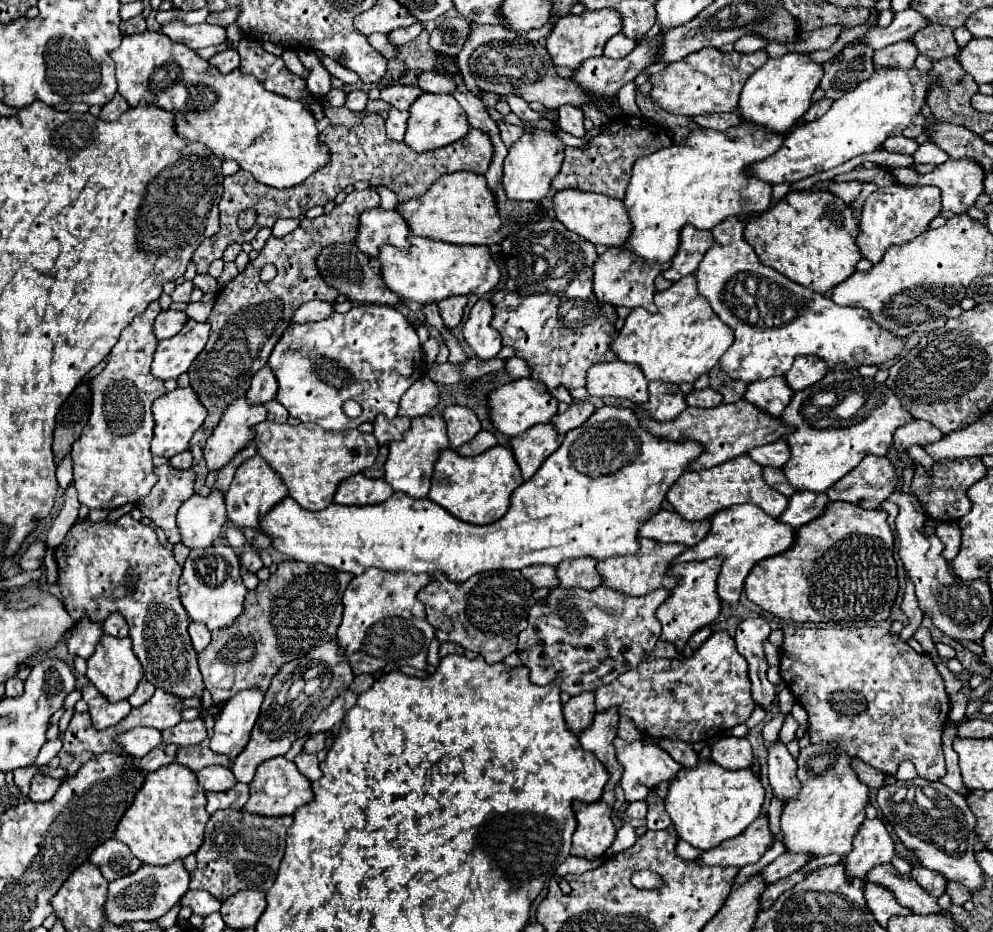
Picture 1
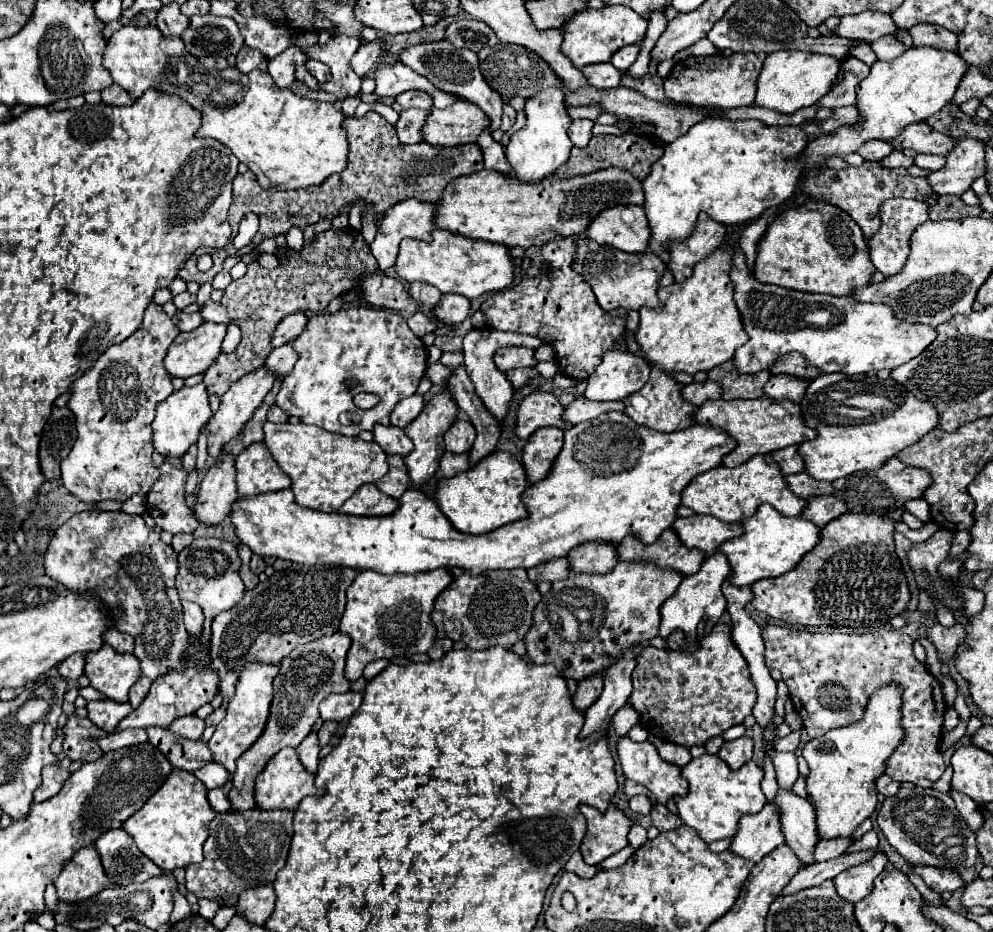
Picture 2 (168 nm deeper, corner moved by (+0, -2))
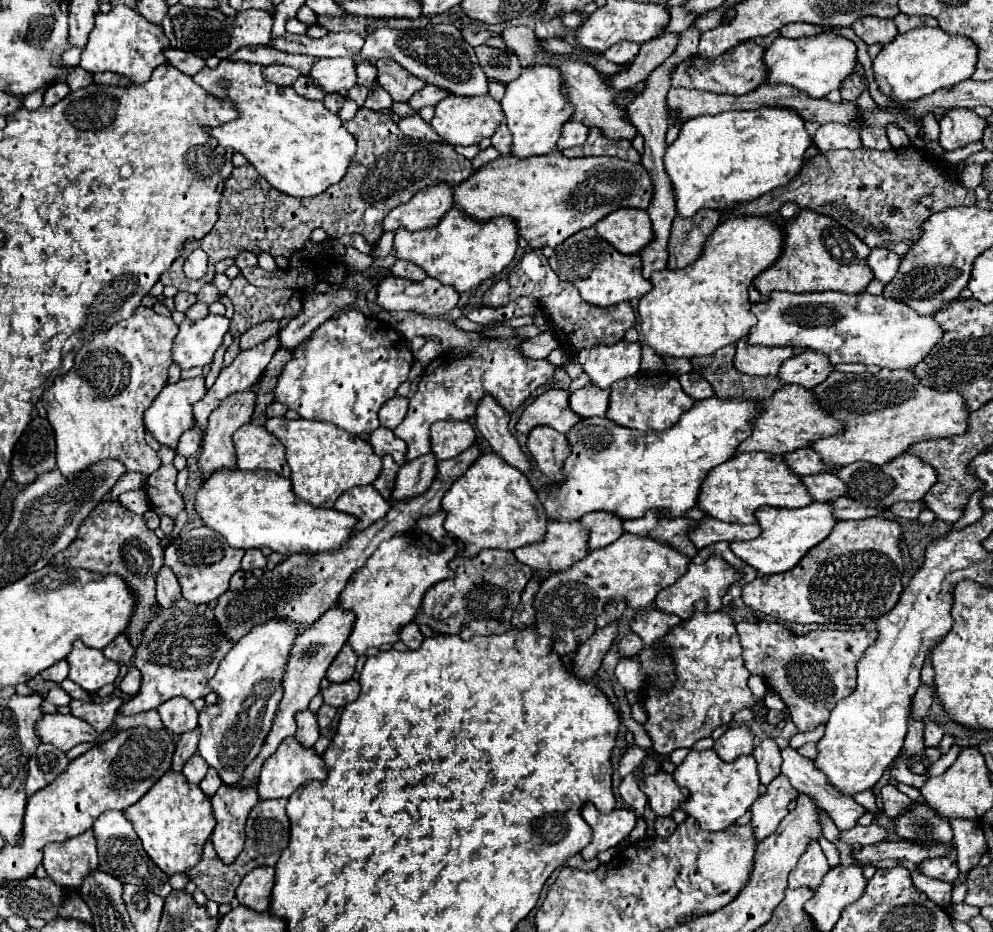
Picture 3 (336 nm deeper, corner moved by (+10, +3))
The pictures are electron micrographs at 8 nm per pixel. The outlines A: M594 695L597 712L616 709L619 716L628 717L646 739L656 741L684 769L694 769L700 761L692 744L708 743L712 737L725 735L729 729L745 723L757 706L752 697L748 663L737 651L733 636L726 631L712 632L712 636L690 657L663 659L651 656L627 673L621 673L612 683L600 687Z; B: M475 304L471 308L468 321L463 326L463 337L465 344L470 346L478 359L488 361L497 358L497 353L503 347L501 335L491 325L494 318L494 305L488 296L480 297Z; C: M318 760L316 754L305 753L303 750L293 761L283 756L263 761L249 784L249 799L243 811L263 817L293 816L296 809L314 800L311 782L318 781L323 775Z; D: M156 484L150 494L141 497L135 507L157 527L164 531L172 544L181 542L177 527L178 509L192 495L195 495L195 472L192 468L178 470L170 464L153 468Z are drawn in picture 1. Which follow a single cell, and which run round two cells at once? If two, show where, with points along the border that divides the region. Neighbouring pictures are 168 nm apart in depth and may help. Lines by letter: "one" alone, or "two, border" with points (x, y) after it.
A: two, border (656, 741), (659, 738), (667, 737), (672, 739), (678, 738), (692, 743)
B: one
C: two, border (293, 760), (296, 768), (310, 782)
D: one

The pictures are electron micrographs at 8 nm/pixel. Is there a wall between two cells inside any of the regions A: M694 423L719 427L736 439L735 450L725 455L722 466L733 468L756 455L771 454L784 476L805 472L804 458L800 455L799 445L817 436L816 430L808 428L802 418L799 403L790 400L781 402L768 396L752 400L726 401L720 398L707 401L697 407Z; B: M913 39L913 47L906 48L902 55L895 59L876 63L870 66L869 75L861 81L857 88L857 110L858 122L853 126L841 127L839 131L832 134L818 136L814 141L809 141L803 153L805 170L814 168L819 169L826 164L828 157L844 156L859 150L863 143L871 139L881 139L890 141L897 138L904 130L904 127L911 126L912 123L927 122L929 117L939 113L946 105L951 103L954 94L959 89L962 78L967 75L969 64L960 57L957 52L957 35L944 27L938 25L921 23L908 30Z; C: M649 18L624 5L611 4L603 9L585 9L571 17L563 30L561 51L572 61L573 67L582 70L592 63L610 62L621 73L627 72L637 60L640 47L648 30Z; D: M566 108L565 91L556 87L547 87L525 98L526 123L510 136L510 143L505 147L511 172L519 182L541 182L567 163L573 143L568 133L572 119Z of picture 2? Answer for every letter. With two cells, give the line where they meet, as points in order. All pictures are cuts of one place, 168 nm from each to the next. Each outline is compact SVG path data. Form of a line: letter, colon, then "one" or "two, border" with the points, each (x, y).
A: two, border (798, 446), (791, 444), (773, 450), (770, 453)
B: two, border (913, 46), (936, 46), (945, 50), (956, 51)
C: two, border (638, 45), (632, 43), (622, 46), (610, 58), (610, 61)
D: one

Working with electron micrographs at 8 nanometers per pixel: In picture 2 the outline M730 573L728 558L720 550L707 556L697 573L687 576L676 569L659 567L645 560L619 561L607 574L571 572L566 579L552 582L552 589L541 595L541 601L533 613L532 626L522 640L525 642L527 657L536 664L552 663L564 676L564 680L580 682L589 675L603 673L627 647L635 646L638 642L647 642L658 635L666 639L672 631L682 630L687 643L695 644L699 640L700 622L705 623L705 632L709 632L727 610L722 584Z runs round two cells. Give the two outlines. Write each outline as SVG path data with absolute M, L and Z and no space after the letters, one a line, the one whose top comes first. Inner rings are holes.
M719 550L714 555L705 558L697 573L685 576L676 593L660 608L661 623L658 629L660 638L666 639L672 631L682 630L687 643L695 644L699 640L698 625L701 621L705 623L705 632L711 631L712 627L719 623L718 619L724 611L727 610L727 601L722 595L722 584L729 578L730 573L728 558Z
M645 560L619 561L607 574L571 572L566 579L552 582L552 589L541 595L541 601L533 613L532 626L522 640L525 642L527 657L536 664L552 663L564 676L564 680L580 682L589 675L601 674L612 666L627 647L658 636L660 608L676 593L684 579L685 575L676 569L659 567Z

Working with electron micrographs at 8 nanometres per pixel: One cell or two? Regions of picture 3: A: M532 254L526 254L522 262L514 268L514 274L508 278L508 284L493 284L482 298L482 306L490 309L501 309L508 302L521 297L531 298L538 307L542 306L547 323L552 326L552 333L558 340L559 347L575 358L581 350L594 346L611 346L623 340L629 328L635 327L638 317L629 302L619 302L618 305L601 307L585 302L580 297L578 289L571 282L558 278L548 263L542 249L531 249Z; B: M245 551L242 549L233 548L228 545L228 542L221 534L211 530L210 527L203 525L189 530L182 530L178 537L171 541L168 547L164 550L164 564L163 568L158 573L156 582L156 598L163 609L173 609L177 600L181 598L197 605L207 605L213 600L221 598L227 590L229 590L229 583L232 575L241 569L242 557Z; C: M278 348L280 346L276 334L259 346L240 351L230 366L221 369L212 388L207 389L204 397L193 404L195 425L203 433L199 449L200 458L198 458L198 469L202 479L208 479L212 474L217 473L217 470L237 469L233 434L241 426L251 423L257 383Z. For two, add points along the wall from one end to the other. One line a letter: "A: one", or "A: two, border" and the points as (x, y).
A: one
B: two, border (165, 564), (177, 580), (183, 597)
C: two, border (256, 385), (252, 385), (245, 392), (234, 392), (226, 397), (209, 414), (204, 433)

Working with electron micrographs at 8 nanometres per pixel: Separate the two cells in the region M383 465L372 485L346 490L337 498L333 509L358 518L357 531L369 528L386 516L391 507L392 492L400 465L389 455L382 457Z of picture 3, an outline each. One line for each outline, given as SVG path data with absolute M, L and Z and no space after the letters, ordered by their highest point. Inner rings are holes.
M389 455L382 457L382 460L382 469L378 478L372 482L372 485L374 485L375 490L378 490L379 494L382 494L382 497L386 499L386 501L391 501L400 465L398 465L397 462L394 462L394 458L391 458Z
M362 485L341 494L333 509L358 518L357 531L362 531L384 518L390 507L391 501L386 501L374 485Z

